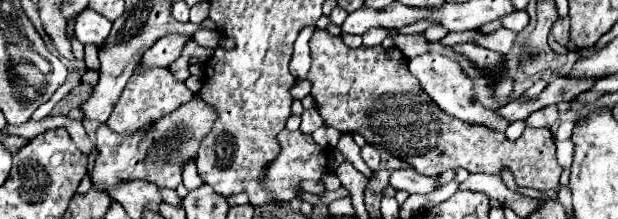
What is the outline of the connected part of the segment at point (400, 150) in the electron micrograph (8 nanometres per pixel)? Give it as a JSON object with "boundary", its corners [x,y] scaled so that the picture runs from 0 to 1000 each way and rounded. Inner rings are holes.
{"boundary":[[[510,137],[500,210],[506,265],[500,329],[500,374],[505,384],[503,438],[529,575],[552,594],[555,612],[581,603],[594,658],[623,676],[626,694],[655,731],[688,804],[710,804],[727,767],[752,767],[759,785],[785,785],[785,795],[807,795],[811,776],[824,767],[840,849],[866,868],[905,858],[908,758],[901,749],[898,658],[892,648],[892,603],[885,584],[853,575],[846,621],[827,648],[814,603],[801,603],[775,566],[759,566],[739,548],[736,530],[727,530],[723,511],[714,511],[714,493],[707,493],[707,475],[701,475],[701,457],[694,457],[694,438],[684,420],[678,365],[662,329],[655,256],[642,219],[636,228],[623,228],[620,210],[565,219],[555,201],[552,164],[536,164],[529,137]],[[701,621],[710,621],[704,676],[701,676]]]}

